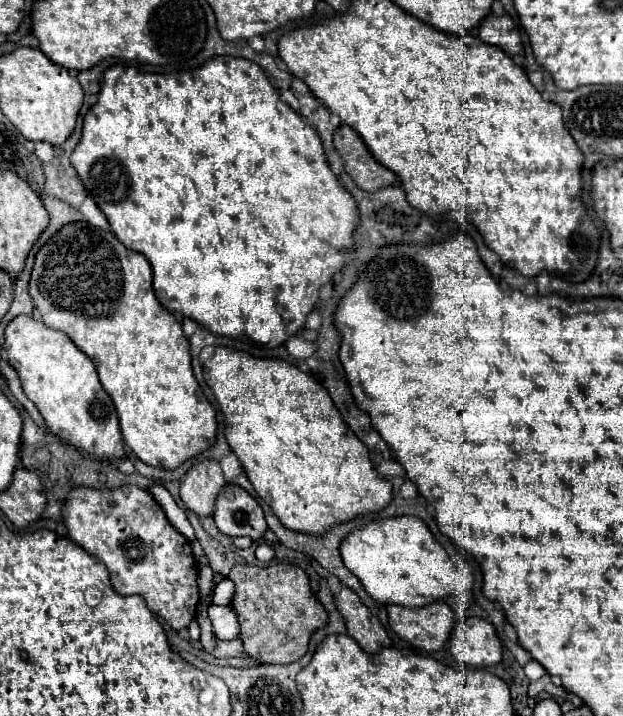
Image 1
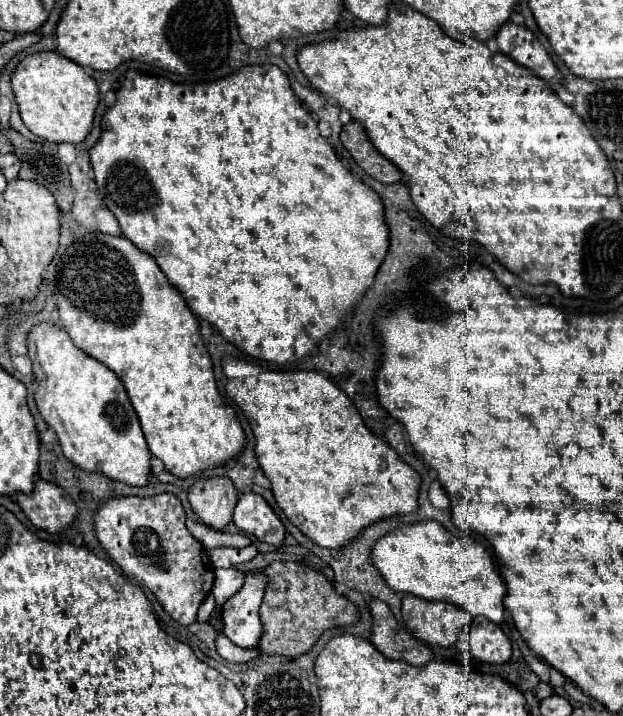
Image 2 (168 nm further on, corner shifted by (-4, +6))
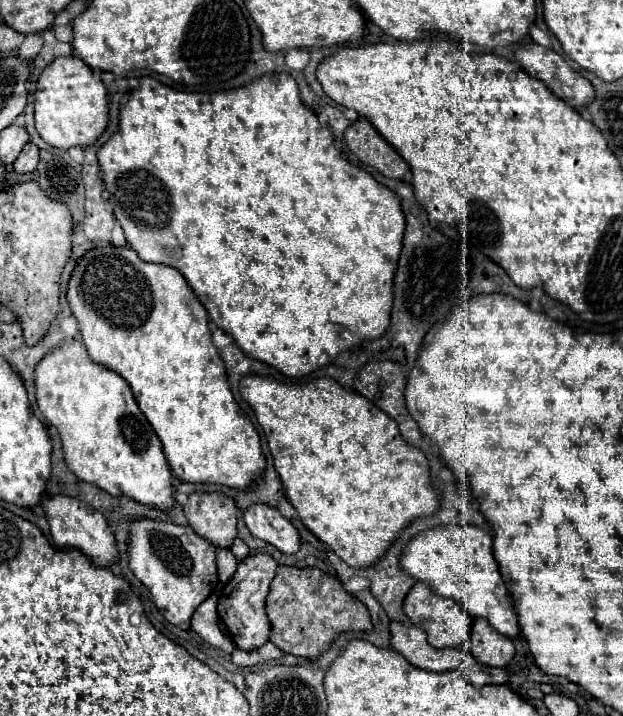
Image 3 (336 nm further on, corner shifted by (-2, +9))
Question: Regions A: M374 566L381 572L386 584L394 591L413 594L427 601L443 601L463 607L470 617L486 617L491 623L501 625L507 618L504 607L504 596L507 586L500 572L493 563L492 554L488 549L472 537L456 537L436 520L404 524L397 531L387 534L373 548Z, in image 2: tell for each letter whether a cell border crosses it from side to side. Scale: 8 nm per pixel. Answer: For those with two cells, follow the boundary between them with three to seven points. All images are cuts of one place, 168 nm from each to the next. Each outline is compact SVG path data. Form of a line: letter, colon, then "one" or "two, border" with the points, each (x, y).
A: one

